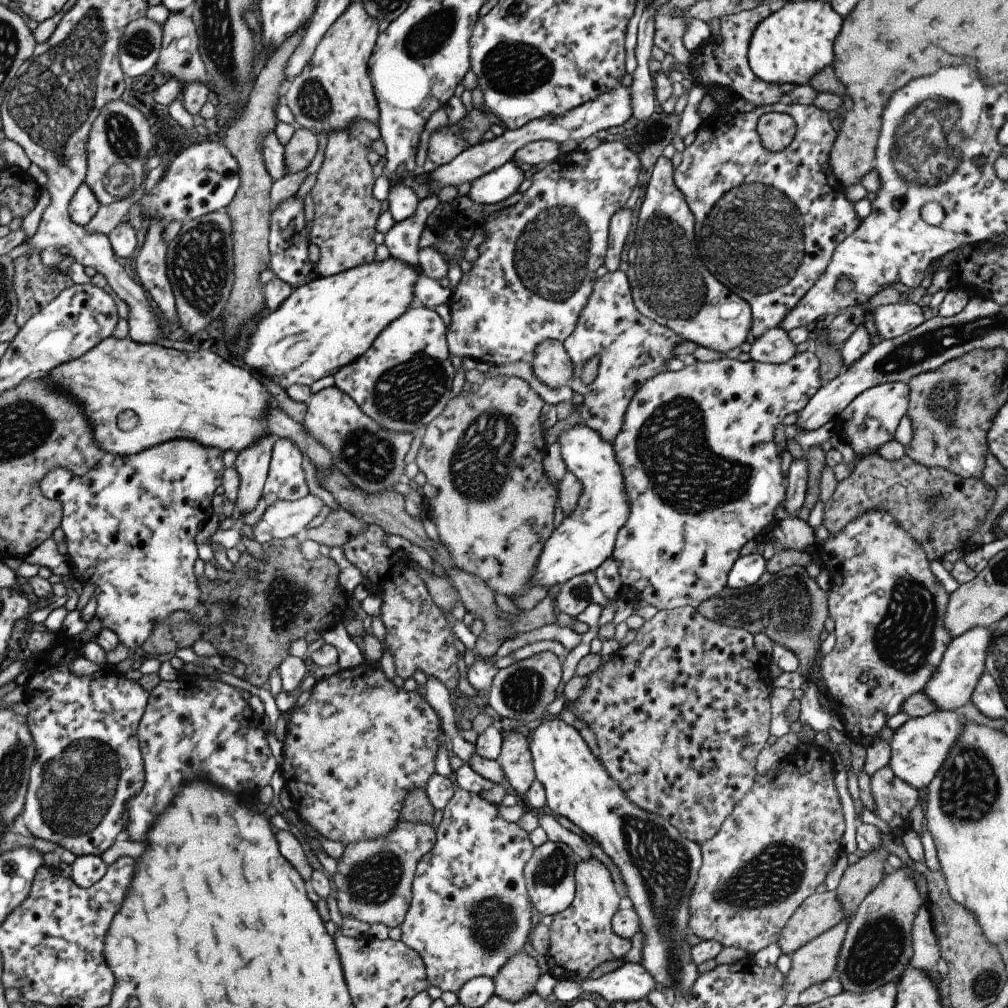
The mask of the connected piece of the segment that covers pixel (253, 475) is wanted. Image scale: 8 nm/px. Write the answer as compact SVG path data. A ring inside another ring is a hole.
M265 433L262 437L258 438L258 441L254 442L254 445L246 446L236 454L234 467L239 477L239 488L234 506L240 508L240 515L242 512L246 512L247 514L253 510L255 504L257 504L257 500L262 496L262 488L266 479L270 454L275 439L276 437L271 433Z

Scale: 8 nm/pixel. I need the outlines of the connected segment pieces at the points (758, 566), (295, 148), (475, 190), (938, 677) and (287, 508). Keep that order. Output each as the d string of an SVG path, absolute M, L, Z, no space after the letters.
M759 552L735 559L726 576L726 585L734 590L751 586L765 572L765 561Z
M295 126L295 132L284 144L286 174L302 171L317 152L317 138L308 128Z
M507 161L499 168L489 171L470 182L467 197L477 204L496 204L516 195L516 190L523 180L523 171L516 164Z
M975 627L953 637L943 651L940 663L934 673L925 681L922 691L934 703L939 711L960 712L970 700L979 676L984 671L985 651L990 642L990 630L987 627Z
M307 493L296 500L279 499L265 507L265 510L255 525L251 527L253 540L266 545L277 539L285 540L305 530L309 521L317 515L321 500Z

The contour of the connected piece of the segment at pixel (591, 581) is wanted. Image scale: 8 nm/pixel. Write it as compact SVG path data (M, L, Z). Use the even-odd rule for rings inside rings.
M586 572L560 584L558 593L554 596L554 606L556 612L575 617L591 602L603 606L605 600L607 598L597 587L593 573Z

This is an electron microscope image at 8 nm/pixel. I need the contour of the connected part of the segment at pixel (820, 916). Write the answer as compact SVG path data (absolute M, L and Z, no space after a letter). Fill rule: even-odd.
M834 890L815 892L805 898L787 919L776 943L783 954L790 955L812 938L835 926L843 920L843 916Z

